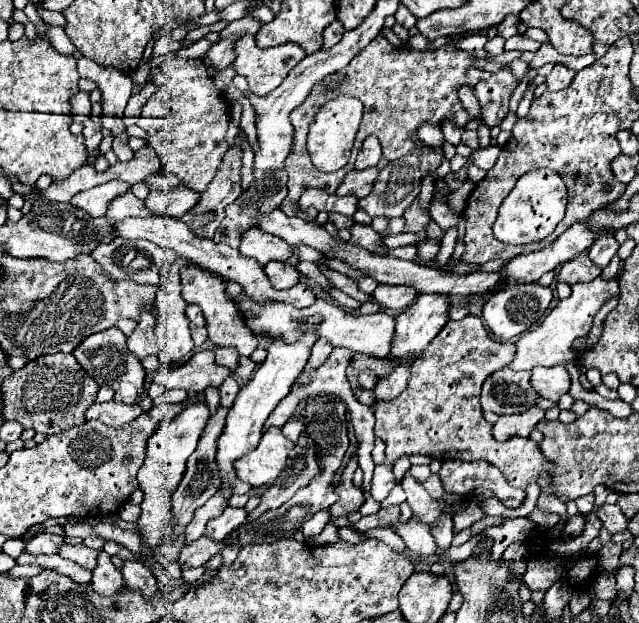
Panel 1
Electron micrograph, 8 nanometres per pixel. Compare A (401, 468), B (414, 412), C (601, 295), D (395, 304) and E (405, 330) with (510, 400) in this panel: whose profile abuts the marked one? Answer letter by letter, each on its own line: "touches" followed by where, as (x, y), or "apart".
A: apart
B: touches (484, 382)
C: touches (518, 370)
D: apart
E: apart

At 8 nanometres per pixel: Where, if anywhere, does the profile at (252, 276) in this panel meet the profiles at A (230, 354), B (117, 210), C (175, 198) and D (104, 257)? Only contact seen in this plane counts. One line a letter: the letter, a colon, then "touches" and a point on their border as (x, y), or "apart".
A: apart
B: touches (134, 217)
C: touches (167, 216)
D: touches (150, 241)

